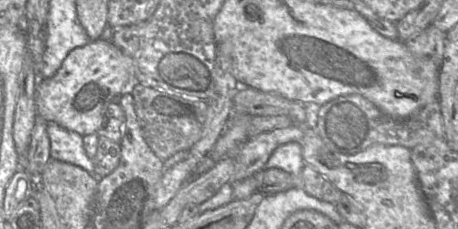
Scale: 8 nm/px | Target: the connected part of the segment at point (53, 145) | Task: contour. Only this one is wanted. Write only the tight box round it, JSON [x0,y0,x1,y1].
[47,124,95,175]

